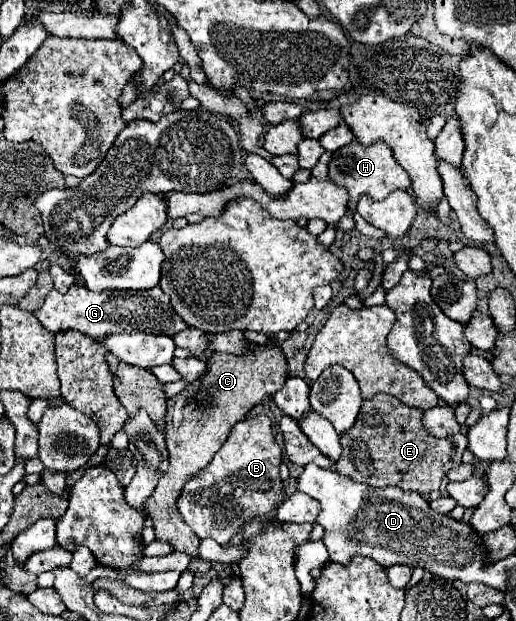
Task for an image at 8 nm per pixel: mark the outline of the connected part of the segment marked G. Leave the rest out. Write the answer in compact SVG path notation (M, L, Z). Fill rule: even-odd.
M73 284L65 294L51 290L39 310L35 310L37 320L53 334L63 330L79 330L93 340L103 342L103 334L115 332L153 332L153 334L167 334L173 336L187 328L187 324L171 310L167 296L159 290L159 286L149 290L105 290L105 292L91 292L85 286Z

